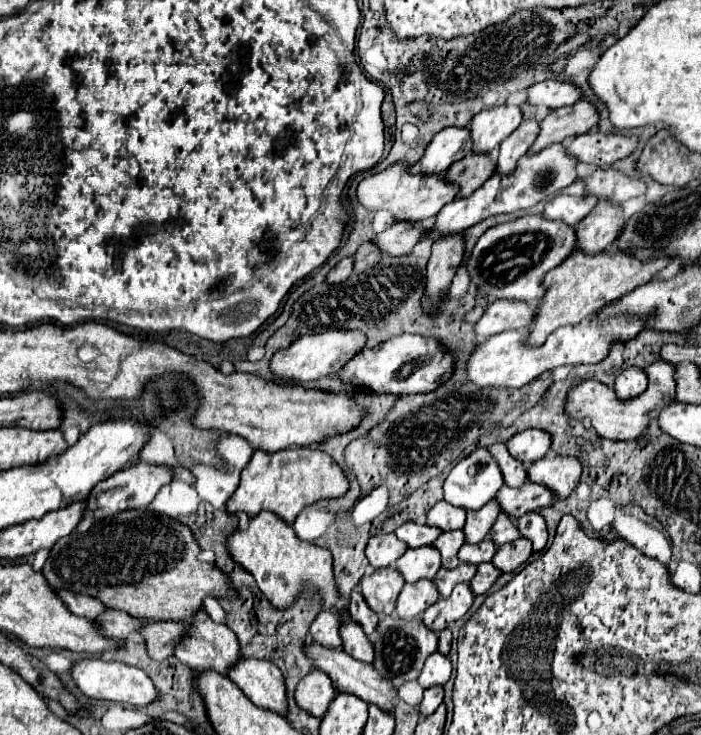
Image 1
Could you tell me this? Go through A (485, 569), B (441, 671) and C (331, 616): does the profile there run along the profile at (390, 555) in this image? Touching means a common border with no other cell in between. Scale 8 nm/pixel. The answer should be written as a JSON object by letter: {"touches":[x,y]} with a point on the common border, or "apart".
{"A":"apart","B":"apart","C":"apart"}

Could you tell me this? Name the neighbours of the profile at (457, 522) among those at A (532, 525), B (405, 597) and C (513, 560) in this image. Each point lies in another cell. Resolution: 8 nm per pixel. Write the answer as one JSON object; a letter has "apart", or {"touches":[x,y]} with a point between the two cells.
{"A":"apart","B":"apart","C":"apart"}

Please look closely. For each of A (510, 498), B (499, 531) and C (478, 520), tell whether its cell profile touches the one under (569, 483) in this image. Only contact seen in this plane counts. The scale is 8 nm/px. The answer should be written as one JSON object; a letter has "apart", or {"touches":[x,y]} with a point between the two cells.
{"A":{"touches":[543,486]},"B":"apart","C":"apart"}

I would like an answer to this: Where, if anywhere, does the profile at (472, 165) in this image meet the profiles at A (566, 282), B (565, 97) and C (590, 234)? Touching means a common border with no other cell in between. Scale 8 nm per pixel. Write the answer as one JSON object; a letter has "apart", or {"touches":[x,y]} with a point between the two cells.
{"A":"apart","B":"apart","C":"apart"}

